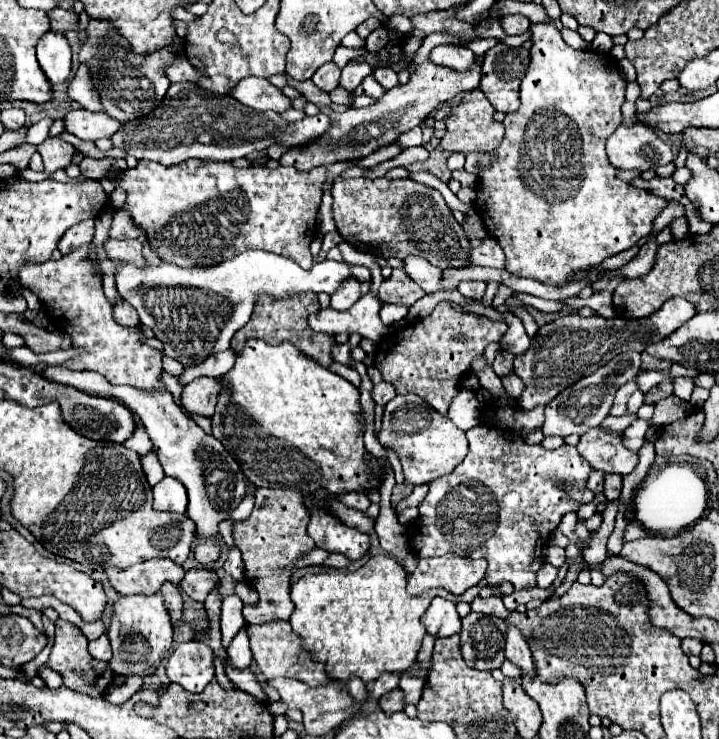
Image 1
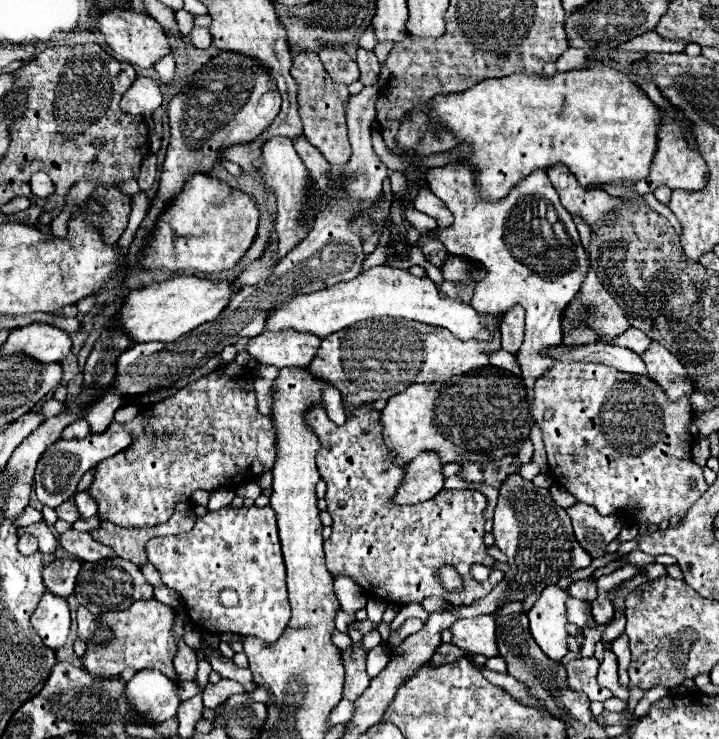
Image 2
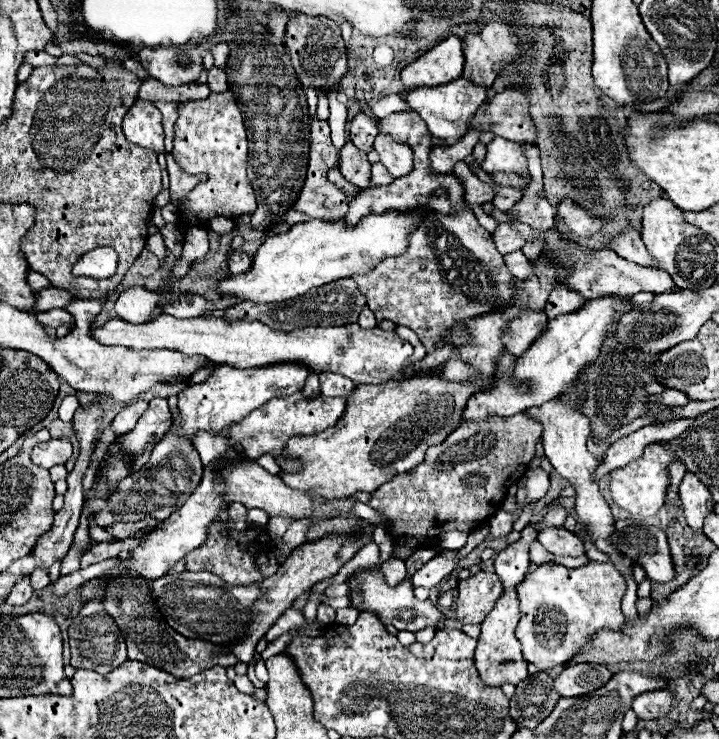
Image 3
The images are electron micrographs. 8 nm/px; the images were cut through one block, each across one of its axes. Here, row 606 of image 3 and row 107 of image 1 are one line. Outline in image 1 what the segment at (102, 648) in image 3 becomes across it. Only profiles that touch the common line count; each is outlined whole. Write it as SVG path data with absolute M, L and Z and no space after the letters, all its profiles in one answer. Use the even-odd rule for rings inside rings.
M80 64L74 80L68 86L68 96L72 100L76 100L84 110L90 112L104 112L102 104L100 104L100 96L94 88L92 76L90 76L90 68L86 64Z

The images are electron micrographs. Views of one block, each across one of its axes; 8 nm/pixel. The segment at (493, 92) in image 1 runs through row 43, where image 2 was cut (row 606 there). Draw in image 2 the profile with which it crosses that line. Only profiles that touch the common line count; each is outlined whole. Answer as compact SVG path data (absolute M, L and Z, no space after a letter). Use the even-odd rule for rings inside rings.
M520 474L508 476L500 486L492 532L496 546L508 556L510 564L510 572L504 576L510 586L510 594L498 608L512 600L526 600L530 594L542 592L546 586L556 584L560 578L566 578L592 562L592 556L588 556L588 552L576 544L566 510L550 498L548 490L534 488L532 482L524 480Z

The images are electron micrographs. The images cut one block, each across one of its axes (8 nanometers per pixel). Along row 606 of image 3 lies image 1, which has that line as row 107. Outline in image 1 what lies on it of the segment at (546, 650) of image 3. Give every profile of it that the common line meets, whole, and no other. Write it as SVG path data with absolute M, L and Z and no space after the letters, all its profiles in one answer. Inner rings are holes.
M538 22L538 24L530 24L530 40L532 40L532 48L530 48L530 66L528 72L520 84L520 108L512 114L506 114L504 118L504 140L502 144L494 150L494 162L490 162L488 166L482 166L478 172L478 192L476 192L476 210L482 216L488 234L498 240L498 244L502 246L504 254L506 254L506 270L516 274L516 276L524 276L524 278L534 278L542 284L562 284L568 278L574 276L576 270L582 268L592 268L598 266L602 260L620 254L628 248L632 248L636 242L640 242L642 238L650 236L652 232L652 224L654 218L660 214L660 208L668 206L668 200L654 196L648 190L640 190L634 188L628 182L622 182L616 178L616 168L608 162L604 144L608 140L608 136L614 132L614 128L618 128L618 124L622 122L622 112L620 106L624 104L624 92L626 92L626 80L620 76L620 72L616 70L616 66L604 58L594 58L594 56L604 56L602 52L594 52L594 50L574 50L570 48L564 40L560 30L556 30L556 26L552 22Z

